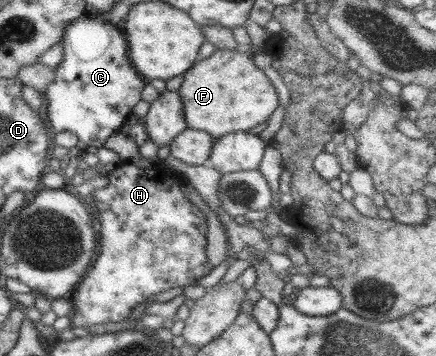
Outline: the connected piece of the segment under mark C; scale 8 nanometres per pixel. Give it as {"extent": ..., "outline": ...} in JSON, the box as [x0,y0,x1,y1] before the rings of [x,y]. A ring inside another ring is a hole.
{"extent":[43,16,147,147],"outline":[[[83,16],[65,26],[62,41],[63,62],[54,69],[54,78],[43,93],[49,101],[48,111],[51,130],[74,132],[87,146],[103,147],[111,134],[119,132],[131,115],[133,107],[141,100],[141,91],[147,84],[129,61],[126,34],[121,26],[109,24],[101,16]]]}

